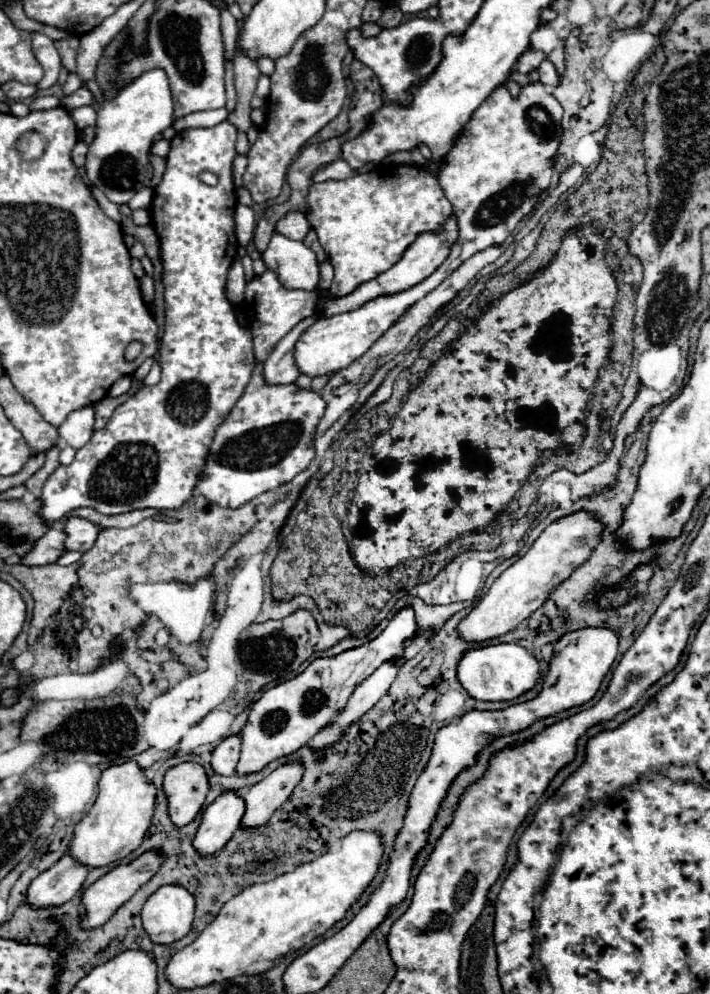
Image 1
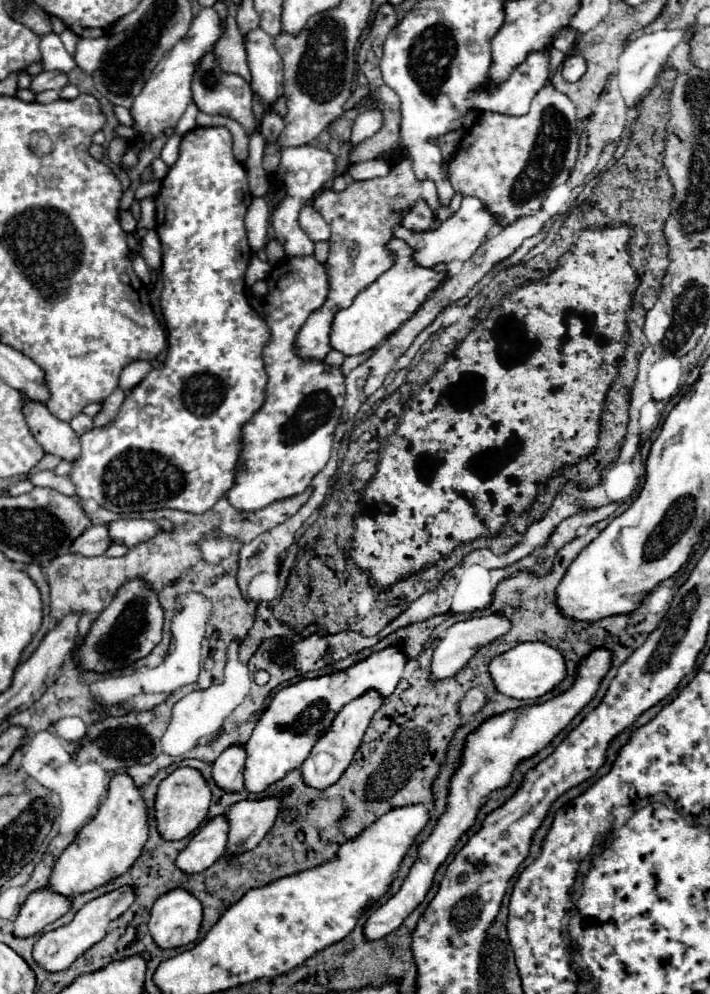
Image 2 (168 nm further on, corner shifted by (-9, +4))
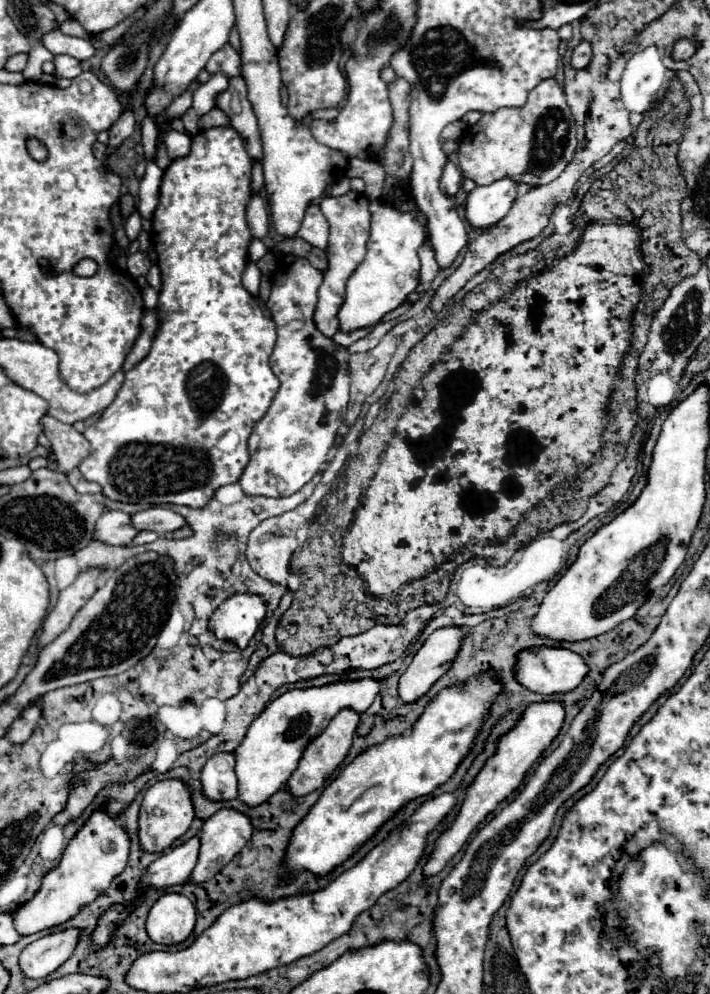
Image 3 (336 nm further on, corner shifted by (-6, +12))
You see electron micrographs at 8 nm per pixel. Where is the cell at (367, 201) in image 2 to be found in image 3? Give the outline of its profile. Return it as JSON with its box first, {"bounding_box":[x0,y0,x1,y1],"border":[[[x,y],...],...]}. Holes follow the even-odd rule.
{"bounding_box":[315,192,371,338],"border":[[[349,192],[339,198],[323,196],[319,208],[331,226],[331,236],[329,236],[329,246],[325,250],[327,260],[329,260],[329,268],[323,274],[325,278],[319,288],[319,304],[317,304],[315,320],[317,320],[317,328],[321,328],[321,332],[325,332],[325,336],[331,338],[339,330],[337,312],[345,300],[345,284],[347,284],[349,276],[355,272],[355,268],[365,258],[365,242],[369,238],[371,214],[369,214],[369,200],[359,192]]]}

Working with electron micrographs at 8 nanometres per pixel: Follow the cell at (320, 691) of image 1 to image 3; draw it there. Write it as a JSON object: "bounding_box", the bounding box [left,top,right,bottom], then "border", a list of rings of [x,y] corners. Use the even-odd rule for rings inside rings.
{"bounding_box":[235,678,379,808],"border":[[[365,678],[357,682],[335,682],[321,688],[289,690],[277,700],[269,702],[269,706],[261,712],[261,716],[257,716],[255,722],[251,724],[241,746],[235,750],[239,800],[251,808],[269,800],[277,790],[281,790],[287,784],[307,744],[327,728],[327,724],[339,710],[349,708],[361,714],[373,704],[377,694],[379,694],[379,682],[373,678]]]}

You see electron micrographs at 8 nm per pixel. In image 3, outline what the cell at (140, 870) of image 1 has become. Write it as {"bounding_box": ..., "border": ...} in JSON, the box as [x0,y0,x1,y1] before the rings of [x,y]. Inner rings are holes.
{"bounding_box":[19,930,77,978],"border":[[[73,930],[43,936],[21,952],[19,968],[25,978],[45,978],[69,958],[69,952],[73,952],[75,944],[77,932]]]}

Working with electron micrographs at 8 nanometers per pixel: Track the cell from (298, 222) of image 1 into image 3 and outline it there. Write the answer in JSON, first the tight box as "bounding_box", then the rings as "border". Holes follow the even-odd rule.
{"bounding_box":[297,204,329,250],"border":[[[311,204],[305,212],[303,224],[297,232],[299,238],[303,238],[305,242],[309,242],[315,248],[325,250],[327,248],[327,238],[329,238],[329,224],[327,218],[323,216],[323,212],[319,210],[317,204]]]}

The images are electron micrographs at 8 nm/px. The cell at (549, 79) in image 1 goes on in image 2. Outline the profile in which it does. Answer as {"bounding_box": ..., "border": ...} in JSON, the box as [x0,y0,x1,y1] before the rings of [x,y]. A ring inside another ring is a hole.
{"bounding_box":[562,54,586,82],"border":[[[580,54],[568,56],[564,60],[564,64],[562,64],[562,76],[568,82],[576,82],[584,72],[586,72],[586,62],[584,62],[584,58]]]}

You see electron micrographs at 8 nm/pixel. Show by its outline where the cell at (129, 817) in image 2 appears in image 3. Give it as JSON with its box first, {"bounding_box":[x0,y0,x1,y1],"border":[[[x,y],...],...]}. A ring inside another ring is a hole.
{"bounding_box":[13,812,129,936],"border":[[[95,812],[81,828],[81,832],[69,842],[59,866],[43,878],[43,886],[33,896],[33,900],[25,902],[19,910],[15,910],[13,924],[19,936],[29,936],[49,930],[53,926],[61,926],[77,916],[83,906],[101,896],[109,888],[113,878],[123,872],[127,864],[127,854],[129,836],[125,836],[119,820],[111,820],[105,812]]]}

